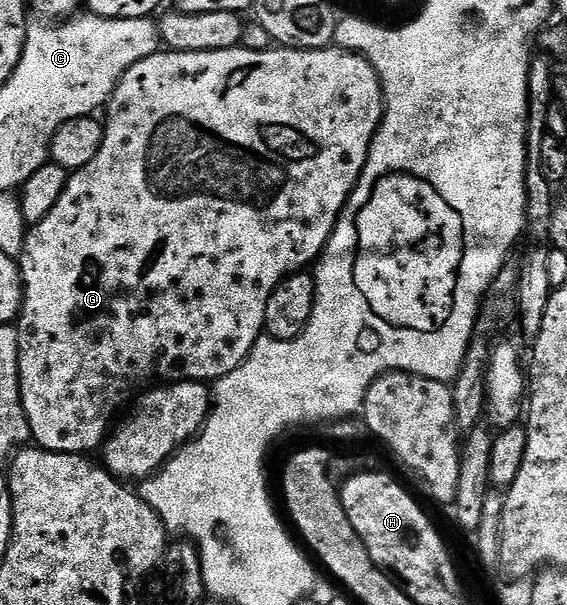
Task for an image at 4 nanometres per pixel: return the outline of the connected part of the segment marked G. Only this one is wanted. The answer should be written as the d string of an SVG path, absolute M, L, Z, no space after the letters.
M242 45L233 49L202 51L201 53L185 53L184 51L160 49L155 54L145 57L145 61L137 61L137 65L129 68L121 77L121 81L111 95L110 102L105 107L107 119L105 118L105 126L103 128L101 151L93 157L93 161L89 161L85 165L85 169L74 172L68 178L65 185L65 193L61 193L61 201L57 201L57 205L53 205L53 209L49 209L49 217L45 217L40 223L34 224L28 230L23 253L17 259L23 277L23 309L17 320L20 341L20 395L23 398L23 407L27 414L30 438L38 446L42 447L44 451L56 451L66 455L81 456L91 453L87 451L98 452L109 438L107 430L110 429L111 422L115 419L115 414L131 398L134 400L144 389L150 388L152 385L162 384L164 381L168 384L185 382L210 384L216 379L233 373L233 369L240 367L249 358L255 343L264 334L265 309L267 308L269 297L277 289L277 285L282 283L288 275L310 268L322 255L324 247L327 246L328 241L331 239L335 223L342 215L343 208L347 206L347 199L354 193L361 173L365 169L367 154L371 152L371 142L375 134L379 132L379 124L383 122L384 110L383 86L373 69L373 65L369 65L369 61L365 56L356 55L353 51L344 51L334 45L322 47L316 51L300 51L298 49L251 51Z

